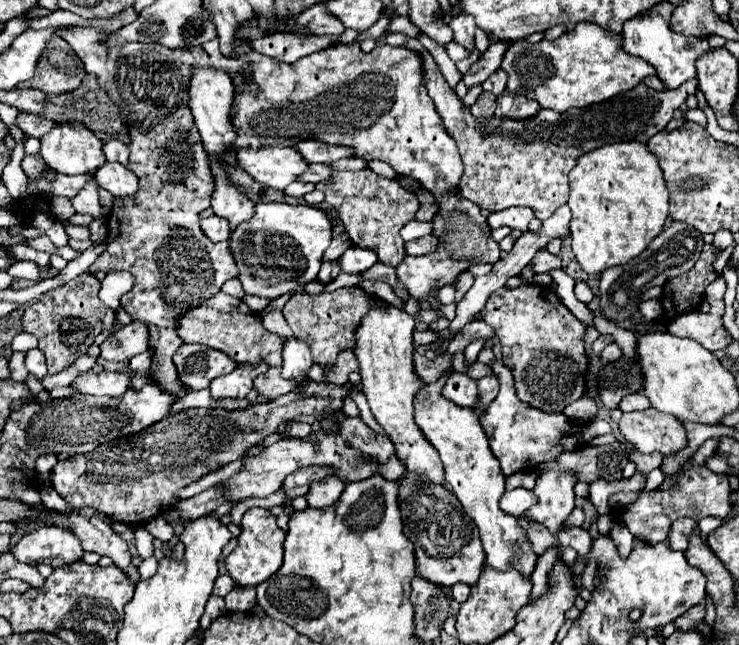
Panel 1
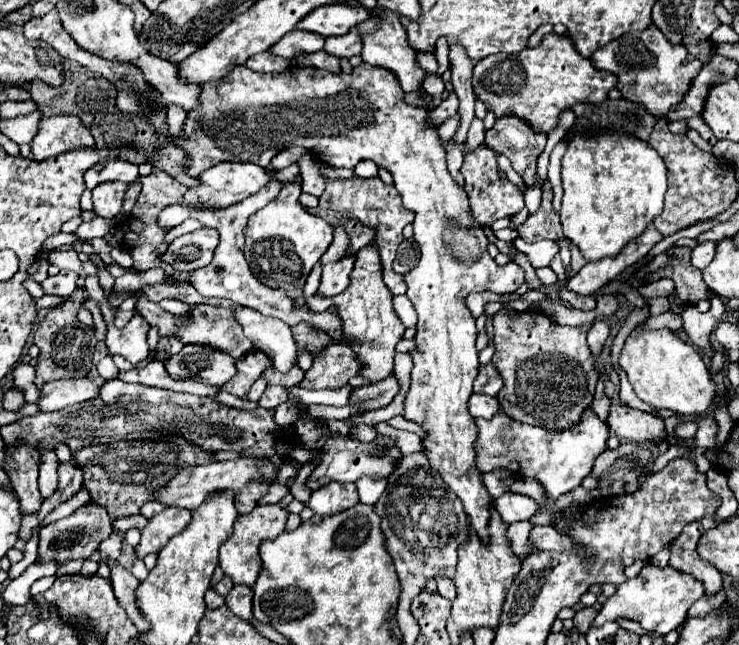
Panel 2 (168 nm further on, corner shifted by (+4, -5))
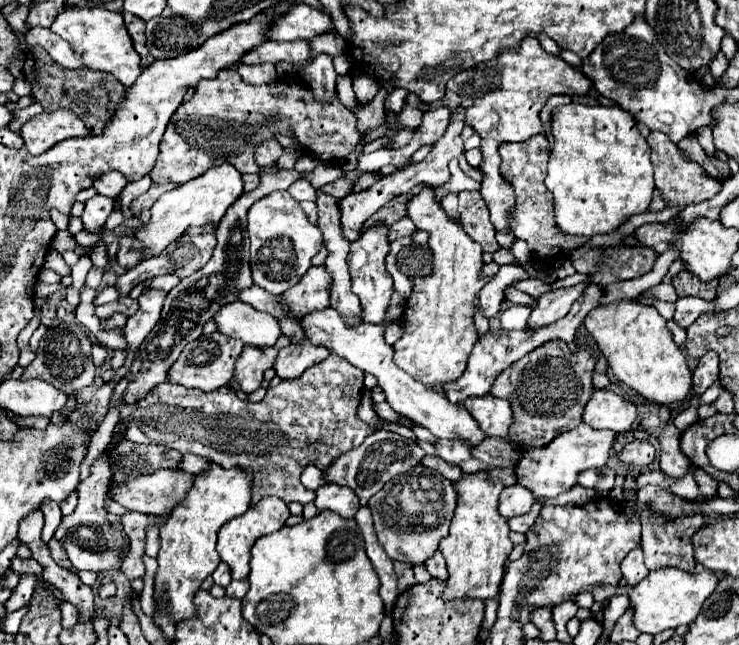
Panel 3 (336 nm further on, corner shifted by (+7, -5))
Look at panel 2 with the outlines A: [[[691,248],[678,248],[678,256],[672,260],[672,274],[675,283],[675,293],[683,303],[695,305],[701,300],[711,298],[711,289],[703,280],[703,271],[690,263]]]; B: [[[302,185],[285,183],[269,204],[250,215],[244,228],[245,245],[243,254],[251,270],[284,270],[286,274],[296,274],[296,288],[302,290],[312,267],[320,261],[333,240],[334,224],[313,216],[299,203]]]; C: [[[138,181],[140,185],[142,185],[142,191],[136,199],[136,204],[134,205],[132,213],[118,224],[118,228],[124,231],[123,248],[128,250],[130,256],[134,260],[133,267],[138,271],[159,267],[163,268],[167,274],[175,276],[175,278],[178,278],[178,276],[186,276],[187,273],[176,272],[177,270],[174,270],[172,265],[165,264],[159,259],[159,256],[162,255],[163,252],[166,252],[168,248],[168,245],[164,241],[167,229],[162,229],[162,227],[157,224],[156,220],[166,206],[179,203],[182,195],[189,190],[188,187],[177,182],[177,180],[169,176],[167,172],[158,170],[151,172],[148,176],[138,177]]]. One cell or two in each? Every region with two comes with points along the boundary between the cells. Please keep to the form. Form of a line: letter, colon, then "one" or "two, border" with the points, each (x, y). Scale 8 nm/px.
A: one
B: one
C: one

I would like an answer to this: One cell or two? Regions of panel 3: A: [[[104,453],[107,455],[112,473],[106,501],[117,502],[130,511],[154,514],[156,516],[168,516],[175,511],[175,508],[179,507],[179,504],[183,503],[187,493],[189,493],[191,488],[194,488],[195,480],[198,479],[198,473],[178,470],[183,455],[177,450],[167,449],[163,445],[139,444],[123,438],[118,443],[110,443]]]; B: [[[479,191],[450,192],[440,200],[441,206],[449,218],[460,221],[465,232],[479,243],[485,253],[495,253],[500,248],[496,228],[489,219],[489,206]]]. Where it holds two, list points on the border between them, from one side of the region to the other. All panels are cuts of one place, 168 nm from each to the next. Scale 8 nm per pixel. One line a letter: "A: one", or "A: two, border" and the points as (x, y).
A: two, border (177, 469), (160, 468), (150, 474), (139, 474), (125, 480), (110, 491), (113, 500)
B: two, border (458, 193), (457, 211), (460, 220)

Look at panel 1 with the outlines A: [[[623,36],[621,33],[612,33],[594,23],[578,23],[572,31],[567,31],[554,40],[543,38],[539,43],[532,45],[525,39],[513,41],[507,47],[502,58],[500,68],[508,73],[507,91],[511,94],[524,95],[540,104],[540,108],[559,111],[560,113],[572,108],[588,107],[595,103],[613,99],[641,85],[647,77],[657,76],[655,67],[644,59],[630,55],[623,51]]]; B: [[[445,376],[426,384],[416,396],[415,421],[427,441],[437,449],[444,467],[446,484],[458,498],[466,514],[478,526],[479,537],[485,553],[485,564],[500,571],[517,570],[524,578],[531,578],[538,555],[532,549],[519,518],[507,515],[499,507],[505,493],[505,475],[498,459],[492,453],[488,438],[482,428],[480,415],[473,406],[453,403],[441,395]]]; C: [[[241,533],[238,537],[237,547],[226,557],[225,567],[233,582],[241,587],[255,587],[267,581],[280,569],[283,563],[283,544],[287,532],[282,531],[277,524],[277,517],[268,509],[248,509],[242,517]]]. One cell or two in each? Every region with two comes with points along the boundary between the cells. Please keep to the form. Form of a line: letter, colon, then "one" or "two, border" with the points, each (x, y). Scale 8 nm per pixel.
A: one
B: one
C: one

